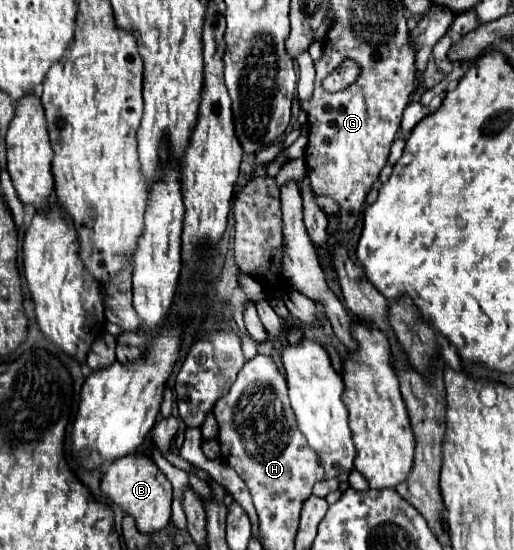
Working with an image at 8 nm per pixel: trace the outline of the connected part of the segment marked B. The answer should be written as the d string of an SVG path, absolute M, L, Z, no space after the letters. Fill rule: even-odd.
M133 454L121 458L121 462L113 462L101 478L101 492L111 504L117 504L133 518L143 534L161 532L171 522L171 484L149 456Z

